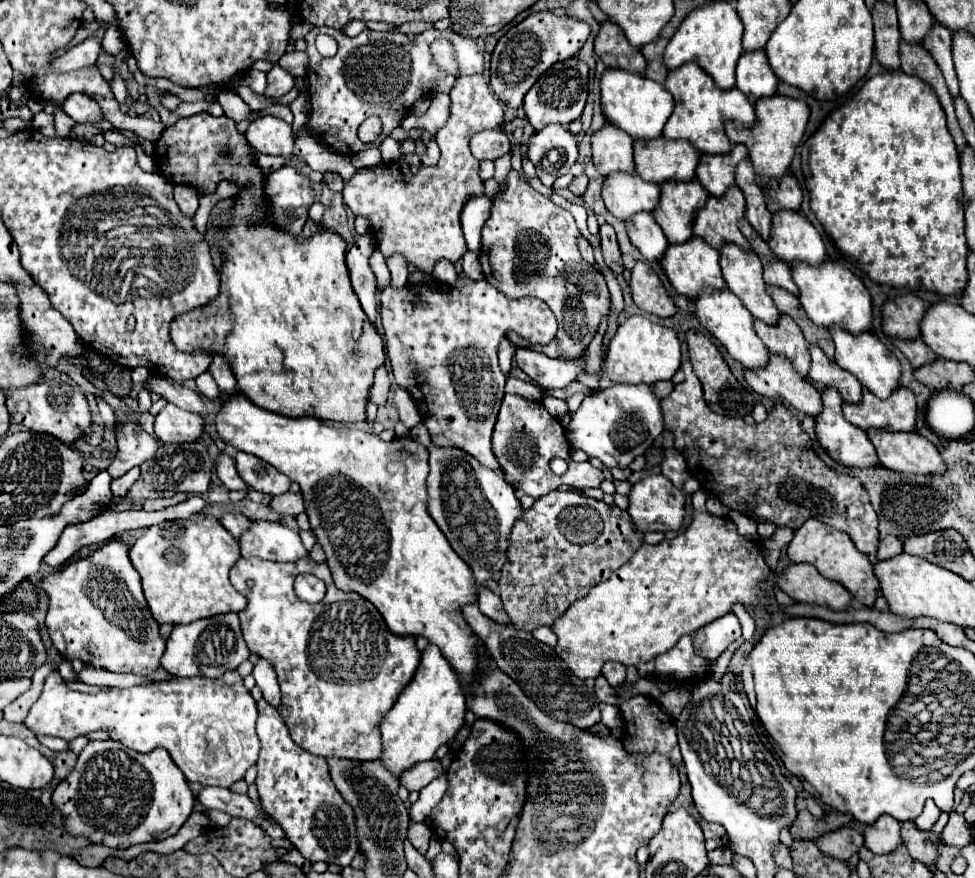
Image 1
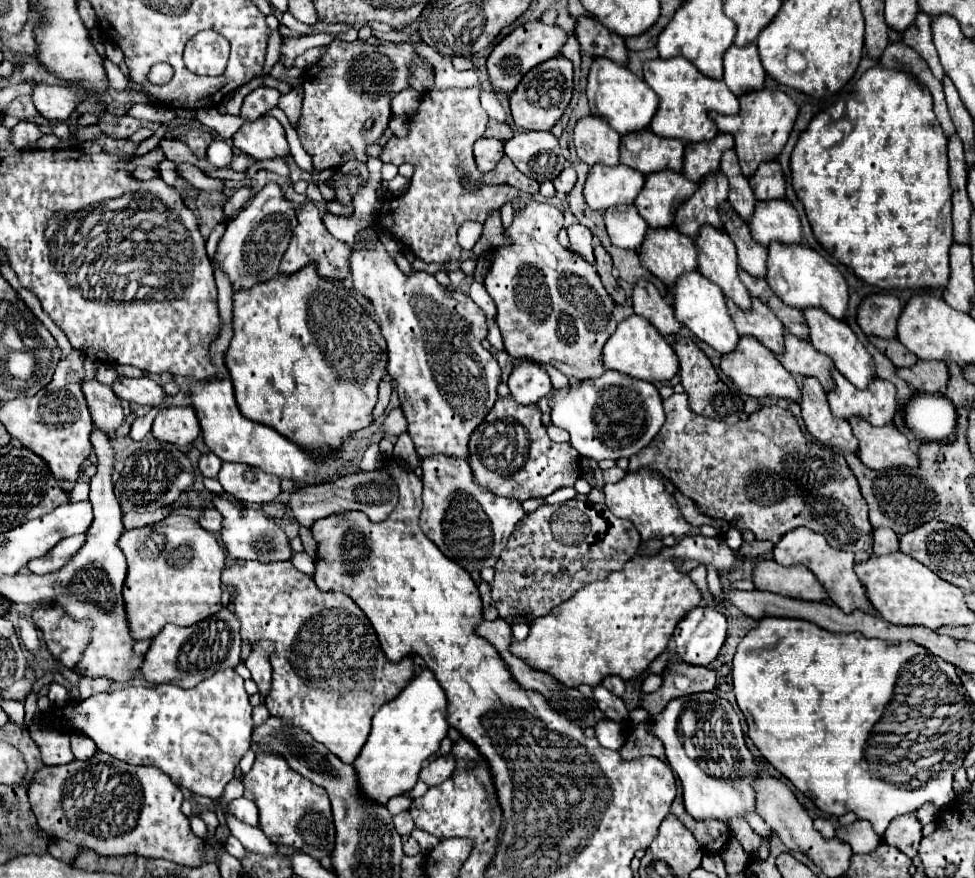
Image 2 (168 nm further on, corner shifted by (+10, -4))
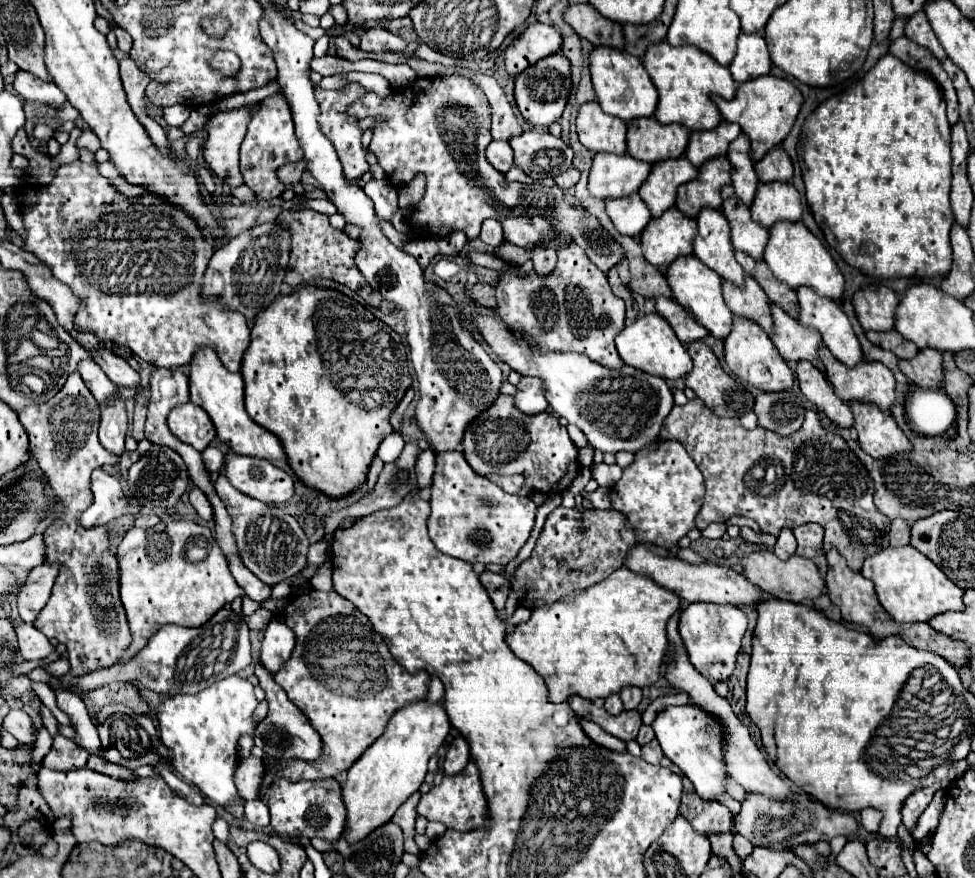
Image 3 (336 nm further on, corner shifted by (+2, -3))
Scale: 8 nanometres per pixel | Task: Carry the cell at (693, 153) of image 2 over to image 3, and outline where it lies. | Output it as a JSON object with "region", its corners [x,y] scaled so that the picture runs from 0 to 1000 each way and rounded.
{"region":[[[741,137],[741,139],[738,139],[734,146],[730,146],[730,148],[710,150],[702,178],[716,191],[716,189],[720,189],[726,180],[745,175],[749,162],[751,162],[753,157],[757,157],[759,150],[761,150],[761,148],[759,148],[757,141],[745,139],[745,137]]]}

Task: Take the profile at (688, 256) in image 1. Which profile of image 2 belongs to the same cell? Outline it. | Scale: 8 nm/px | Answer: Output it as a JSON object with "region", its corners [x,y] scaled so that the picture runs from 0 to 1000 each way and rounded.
{"region":[[[691,259],[667,261],[656,281],[656,295],[681,325],[691,327],[699,311],[716,306],[716,281]]]}

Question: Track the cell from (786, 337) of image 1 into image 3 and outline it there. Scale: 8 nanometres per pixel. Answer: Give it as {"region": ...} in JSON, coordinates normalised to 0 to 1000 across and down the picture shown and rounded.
{"region":[[[765,312],[765,323],[761,330],[753,326],[751,321],[741,321],[741,333],[743,333],[743,342],[747,351],[751,353],[751,358],[773,364],[777,371],[782,371],[786,380],[792,378],[794,367],[790,358],[788,337],[771,314]]]}

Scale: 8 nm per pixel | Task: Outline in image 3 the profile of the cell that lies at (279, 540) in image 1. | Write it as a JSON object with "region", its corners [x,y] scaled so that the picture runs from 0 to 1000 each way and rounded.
{"region":[[[232,528],[228,531],[226,542],[219,549],[219,556],[222,556],[224,565],[228,567],[228,572],[232,574],[234,585],[238,588],[240,610],[244,617],[246,636],[258,654],[263,654],[271,665],[283,667],[289,661],[304,656],[314,645],[318,617],[302,588],[297,588],[297,585],[283,588],[279,583],[277,574],[271,574],[267,569],[261,569],[248,560],[244,560],[232,544]]]}

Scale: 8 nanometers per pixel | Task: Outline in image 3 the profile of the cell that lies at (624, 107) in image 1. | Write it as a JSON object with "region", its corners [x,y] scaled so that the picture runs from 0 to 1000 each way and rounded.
{"region":[[[613,52],[613,55],[609,55],[605,59],[605,66],[603,66],[603,77],[605,77],[607,96],[609,96],[611,112],[613,112],[613,118],[617,121],[617,125],[622,130],[634,132],[638,137],[669,132],[671,125],[673,125],[673,118],[675,118],[675,103],[671,100],[663,77],[656,71],[656,66],[638,59],[644,75],[642,77],[630,77],[626,62],[628,62],[628,57],[624,52],[619,52],[619,55]]]}

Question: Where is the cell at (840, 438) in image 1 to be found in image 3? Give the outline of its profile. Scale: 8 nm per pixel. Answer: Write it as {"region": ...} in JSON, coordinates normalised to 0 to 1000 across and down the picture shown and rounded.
{"region":[[[818,412],[816,415],[816,431],[821,437],[823,449],[837,460],[855,483],[866,485],[866,487],[874,487],[874,469],[872,462],[866,460],[853,444],[851,435],[847,433],[847,428],[833,417],[831,412]]]}

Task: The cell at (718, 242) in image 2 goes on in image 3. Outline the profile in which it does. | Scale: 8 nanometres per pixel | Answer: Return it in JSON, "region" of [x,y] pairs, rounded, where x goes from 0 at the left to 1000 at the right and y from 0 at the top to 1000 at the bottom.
{"region":[[[720,239],[714,248],[716,267],[712,269],[712,292],[716,292],[726,305],[738,312],[738,317],[763,326],[763,308],[753,294],[749,276],[749,257],[738,239]]]}

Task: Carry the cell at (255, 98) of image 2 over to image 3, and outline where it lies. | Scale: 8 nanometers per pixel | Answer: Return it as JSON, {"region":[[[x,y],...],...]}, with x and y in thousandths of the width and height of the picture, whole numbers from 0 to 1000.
{"region":[[[250,121],[244,125],[224,128],[213,139],[213,155],[207,169],[207,178],[217,198],[234,212],[250,210],[244,189],[244,173],[252,155],[254,137],[256,123]]]}

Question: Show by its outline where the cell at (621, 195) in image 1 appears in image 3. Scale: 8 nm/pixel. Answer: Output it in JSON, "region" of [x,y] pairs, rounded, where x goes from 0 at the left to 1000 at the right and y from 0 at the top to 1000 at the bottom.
{"region":[[[611,175],[605,191],[603,216],[611,226],[636,226],[652,219],[663,200],[667,187],[654,185],[646,175]]]}

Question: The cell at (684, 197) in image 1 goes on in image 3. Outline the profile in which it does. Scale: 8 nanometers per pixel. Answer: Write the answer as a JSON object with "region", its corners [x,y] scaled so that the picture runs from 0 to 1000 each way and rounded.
{"region":[[[704,178],[693,182],[673,185],[663,207],[658,207],[658,214],[654,216],[654,221],[667,237],[669,246],[677,246],[679,241],[691,235],[695,212],[702,207],[708,207],[714,200],[716,200],[716,191],[710,189]]]}

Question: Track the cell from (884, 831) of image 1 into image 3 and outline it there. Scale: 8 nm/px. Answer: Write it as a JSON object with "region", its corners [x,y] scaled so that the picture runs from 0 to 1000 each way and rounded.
{"region":[[[812,895],[812,909],[802,913],[794,913],[788,923],[782,923],[784,929],[779,932],[779,941],[775,941],[775,904],[765,904],[761,913],[759,929],[753,932],[753,941],[757,950],[767,954],[773,964],[786,964],[792,968],[810,966],[812,961],[823,959],[839,959],[839,957],[853,957],[855,952],[880,952],[878,934],[872,927],[851,923],[845,916],[831,911],[818,895]]]}

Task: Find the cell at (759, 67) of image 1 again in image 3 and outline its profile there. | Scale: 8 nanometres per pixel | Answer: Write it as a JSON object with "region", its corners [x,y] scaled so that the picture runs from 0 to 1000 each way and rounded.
{"region":[[[761,36],[757,41],[757,59],[747,77],[757,96],[788,84],[792,77],[792,71],[788,64],[784,41],[779,36],[777,39]]]}

